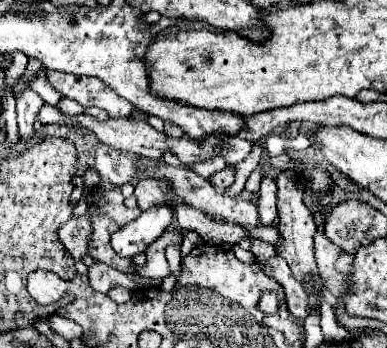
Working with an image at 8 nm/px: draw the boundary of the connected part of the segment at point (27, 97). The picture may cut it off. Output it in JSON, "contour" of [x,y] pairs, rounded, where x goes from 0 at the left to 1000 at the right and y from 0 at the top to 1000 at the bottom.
{"contour":[[[67,256],[52,279],[41,279],[47,382],[52,382],[57,411],[72,411],[88,399],[88,348],[93,348],[93,330],[109,302],[114,302],[114,290],[83,256]]]}

